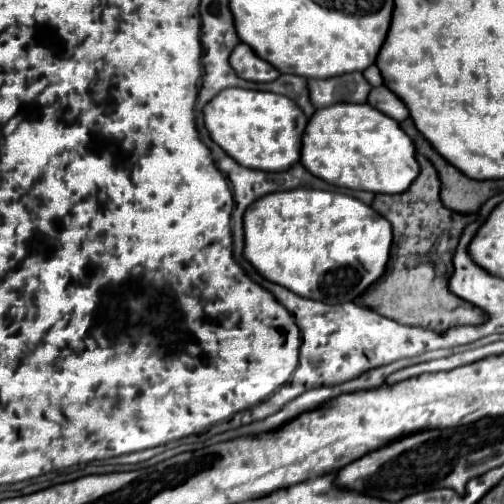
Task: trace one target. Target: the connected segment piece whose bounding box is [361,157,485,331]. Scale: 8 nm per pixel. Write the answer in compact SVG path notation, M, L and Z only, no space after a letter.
M417 157L417 163L421 173L405 193L375 195L371 203L371 207L389 219L393 227L393 269L373 283L363 293L361 301L373 311L403 325L421 325L433 331L445 331L457 325L481 325L485 321L483 311L473 307L469 301L455 297L447 287L453 271L451 259L457 241L465 225L471 223L475 215L445 209L439 199L439 177L435 167L425 157Z

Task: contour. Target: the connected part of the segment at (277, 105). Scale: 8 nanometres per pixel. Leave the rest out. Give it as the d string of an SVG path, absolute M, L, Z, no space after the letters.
M223 89L203 109L203 119L213 141L243 167L259 171L285 171L299 161L301 133L307 125L303 111L285 95L251 91L251 89Z

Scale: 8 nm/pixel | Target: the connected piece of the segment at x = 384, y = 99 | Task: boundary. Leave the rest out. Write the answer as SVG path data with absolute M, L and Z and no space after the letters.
M385 85L373 87L371 93L369 93L367 103L369 103L371 107L375 107L377 111L383 111L383 113L389 115L391 119L397 119L399 123L409 117L409 111L407 111L405 103L403 103L393 91L389 91Z

